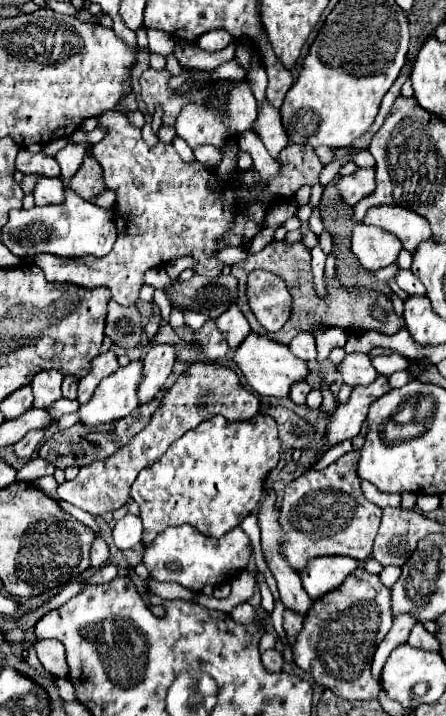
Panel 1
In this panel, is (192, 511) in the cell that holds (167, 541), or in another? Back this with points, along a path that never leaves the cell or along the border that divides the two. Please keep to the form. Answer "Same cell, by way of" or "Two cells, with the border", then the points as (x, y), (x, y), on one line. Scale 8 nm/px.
Two cells, with the border (144, 547), (152, 543), (158, 534), (161, 534), (169, 527), (180, 527), (184, 524), (189, 524), (206, 536), (219, 538), (240, 526)

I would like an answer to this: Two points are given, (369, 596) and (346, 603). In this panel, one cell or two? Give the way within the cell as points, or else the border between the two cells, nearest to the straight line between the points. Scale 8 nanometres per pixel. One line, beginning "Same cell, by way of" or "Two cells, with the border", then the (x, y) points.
Same cell, by way of (357, 594)

